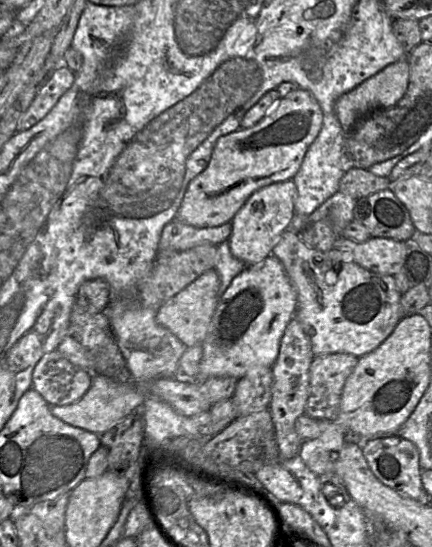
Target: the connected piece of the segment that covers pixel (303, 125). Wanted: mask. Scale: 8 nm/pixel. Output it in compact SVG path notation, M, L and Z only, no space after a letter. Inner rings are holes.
M296 88L279 98L254 126L221 136L215 143L207 168L189 183L176 219L198 228L231 222L255 191L293 179L322 122L323 113L314 96L307 90Z

